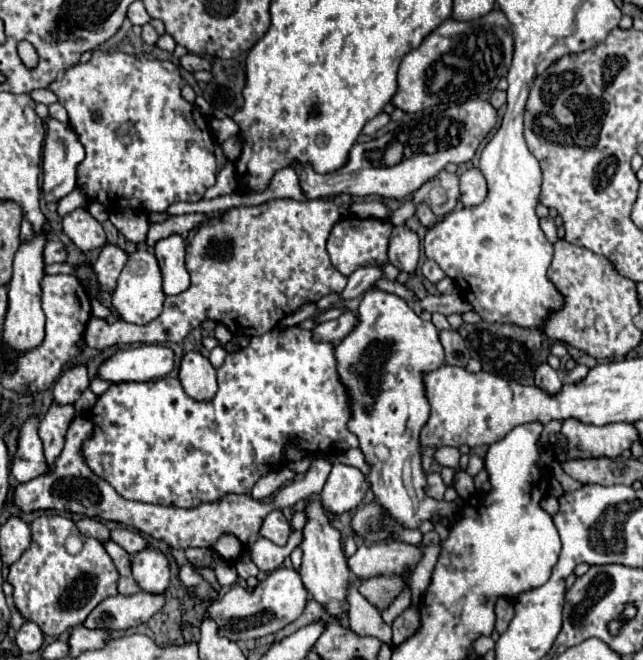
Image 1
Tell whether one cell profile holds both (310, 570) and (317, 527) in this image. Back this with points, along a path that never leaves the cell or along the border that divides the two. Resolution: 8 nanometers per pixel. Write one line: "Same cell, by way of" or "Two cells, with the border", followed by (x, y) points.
Same cell, by way of (307, 562)

